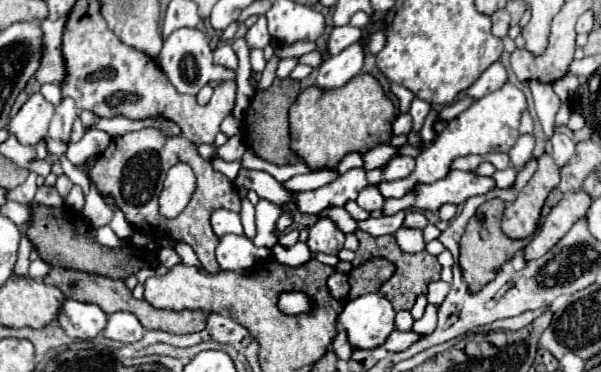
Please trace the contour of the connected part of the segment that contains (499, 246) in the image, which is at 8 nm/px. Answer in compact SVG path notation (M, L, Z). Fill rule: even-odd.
M495 198L495 200L489 200L485 202L483 206L479 206L477 214L469 220L467 224L467 230L465 230L465 236L461 238L459 246L461 246L461 256L459 256L459 266L463 270L463 280L469 284L469 290L471 292L479 292L487 282L491 282L499 268L511 260L515 256L515 252L523 250L529 240L511 240L507 238L503 232L501 232L501 218L503 218L503 210L505 210L505 204L503 200Z

